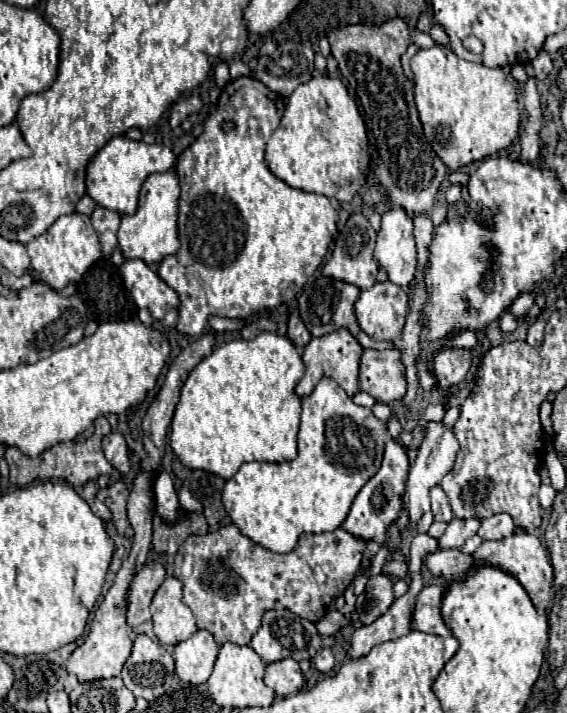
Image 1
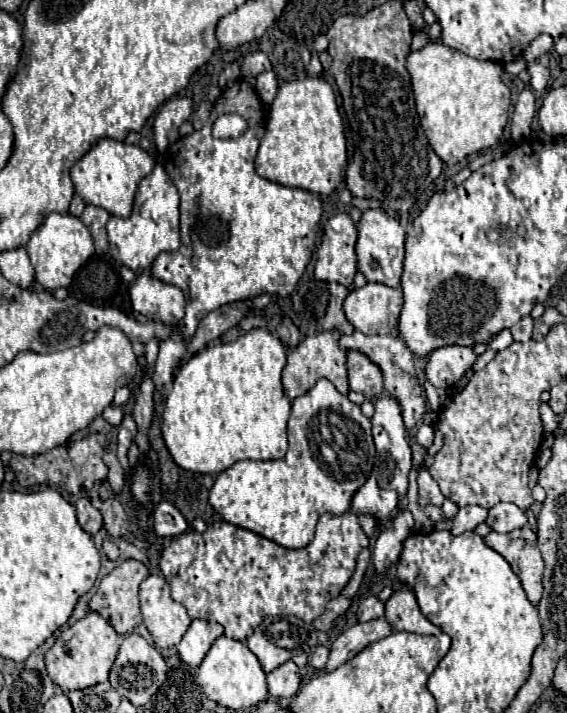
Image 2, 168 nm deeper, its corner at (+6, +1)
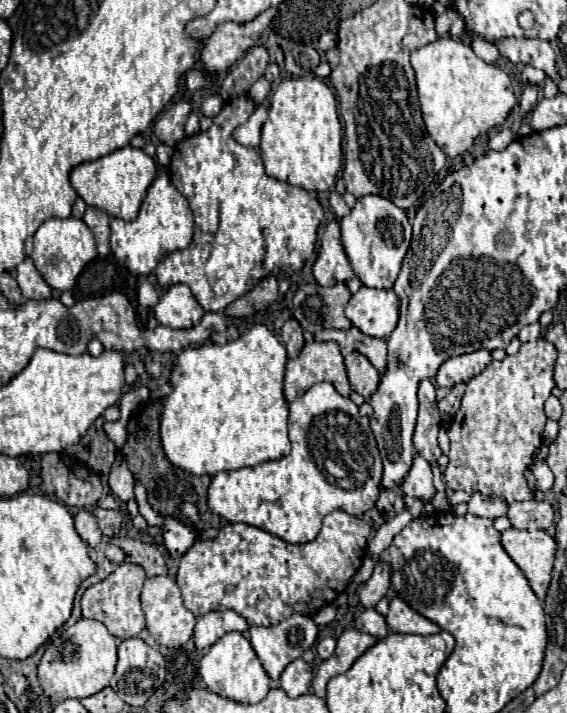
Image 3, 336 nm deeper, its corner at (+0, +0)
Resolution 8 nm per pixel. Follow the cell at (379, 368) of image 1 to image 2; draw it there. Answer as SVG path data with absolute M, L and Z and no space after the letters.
M349 350L347 352L347 372L349 372L351 390L361 392L369 400L385 394L383 372L365 354L361 354L357 350Z

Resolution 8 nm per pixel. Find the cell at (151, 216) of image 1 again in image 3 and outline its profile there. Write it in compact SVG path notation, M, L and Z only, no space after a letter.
M161 171L149 187L135 221L125 223L123 219L111 219L111 251L133 275L149 275L165 255L185 249L191 243L191 237L193 213L187 199L169 183L167 171Z

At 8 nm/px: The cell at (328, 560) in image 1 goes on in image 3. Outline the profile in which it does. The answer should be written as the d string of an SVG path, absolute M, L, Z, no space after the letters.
M333 511L323 519L323 527L319 535L303 545L291 545L263 529L245 525L245 523L229 523L219 529L219 535L211 541L197 541L181 559L177 571L177 585L181 589L181 597L185 607L195 615L201 617L209 611L219 609L233 609L243 615L249 625L273 625L281 619L287 619L293 613L301 615L315 615L319 607L329 605L335 601L337 595L345 591L353 575L363 563L367 551L371 527L345 511Z

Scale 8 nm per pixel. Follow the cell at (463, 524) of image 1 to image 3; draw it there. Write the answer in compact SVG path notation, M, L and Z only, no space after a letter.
M473 493L469 505L469 513L477 515L477 517L489 517L489 519L497 519L503 517L509 509L509 505L505 503L505 499L501 497L487 497L483 493Z

